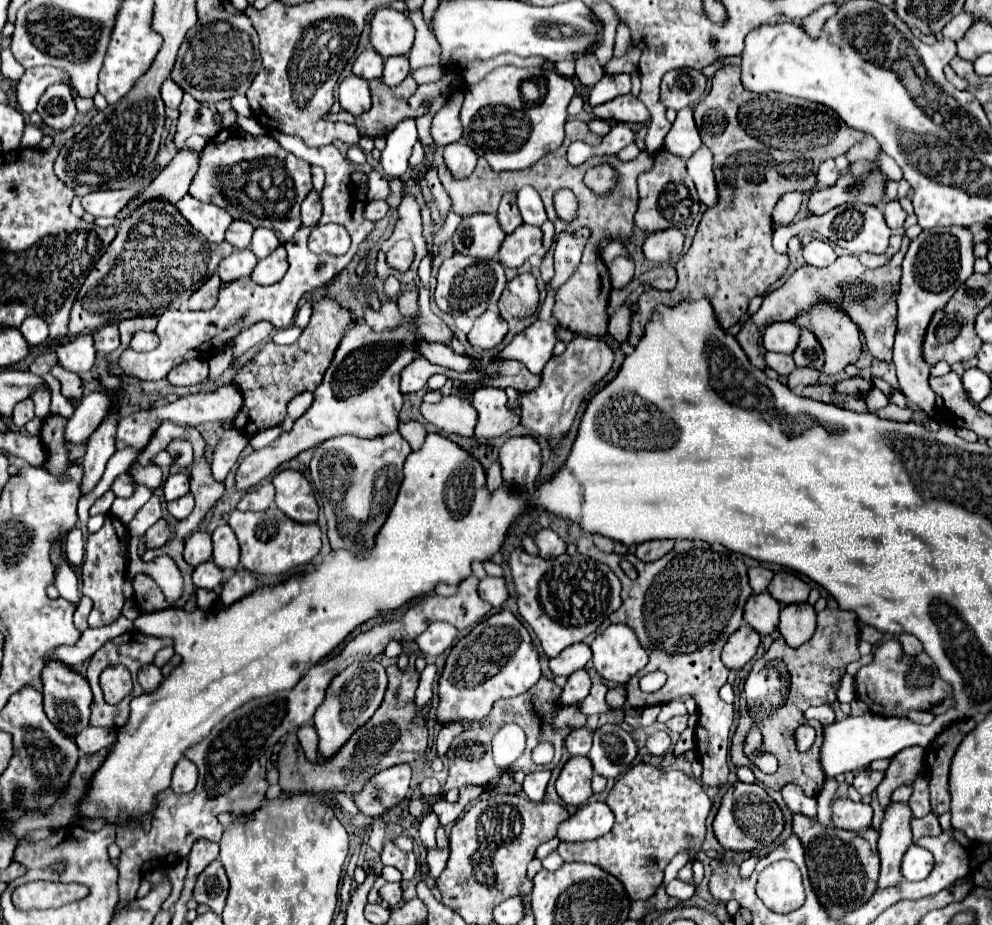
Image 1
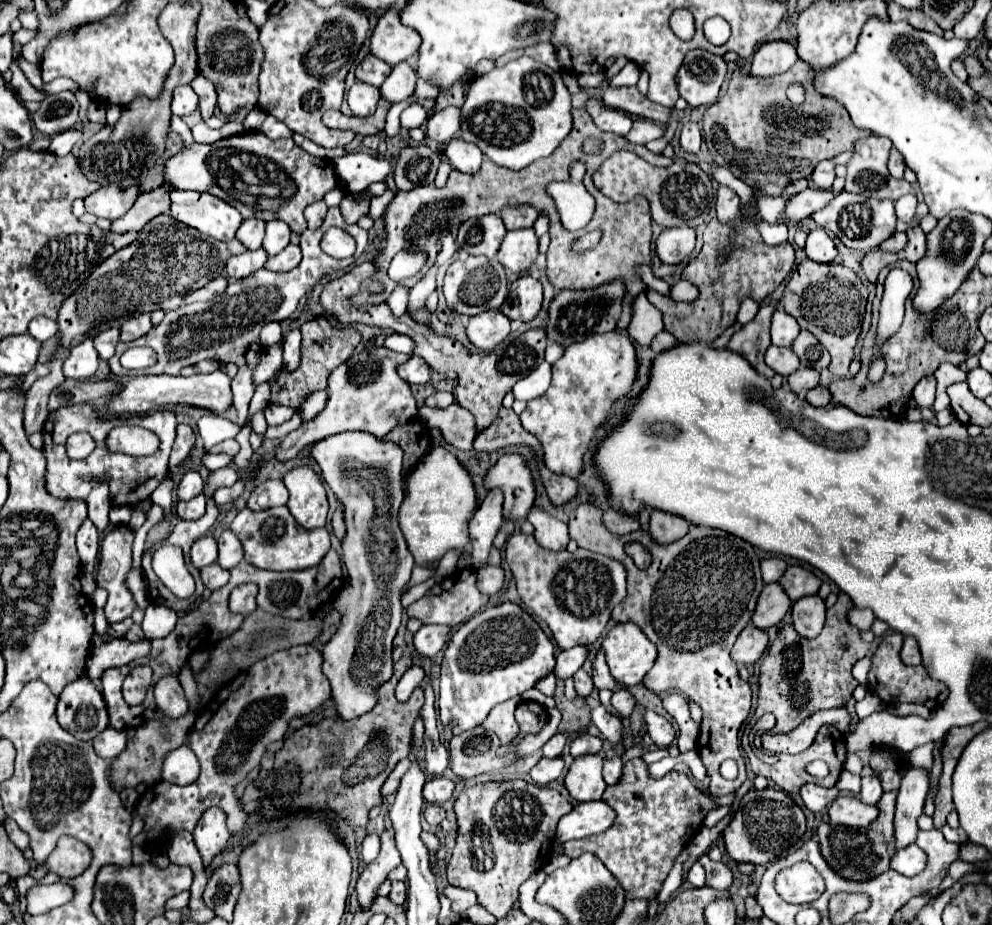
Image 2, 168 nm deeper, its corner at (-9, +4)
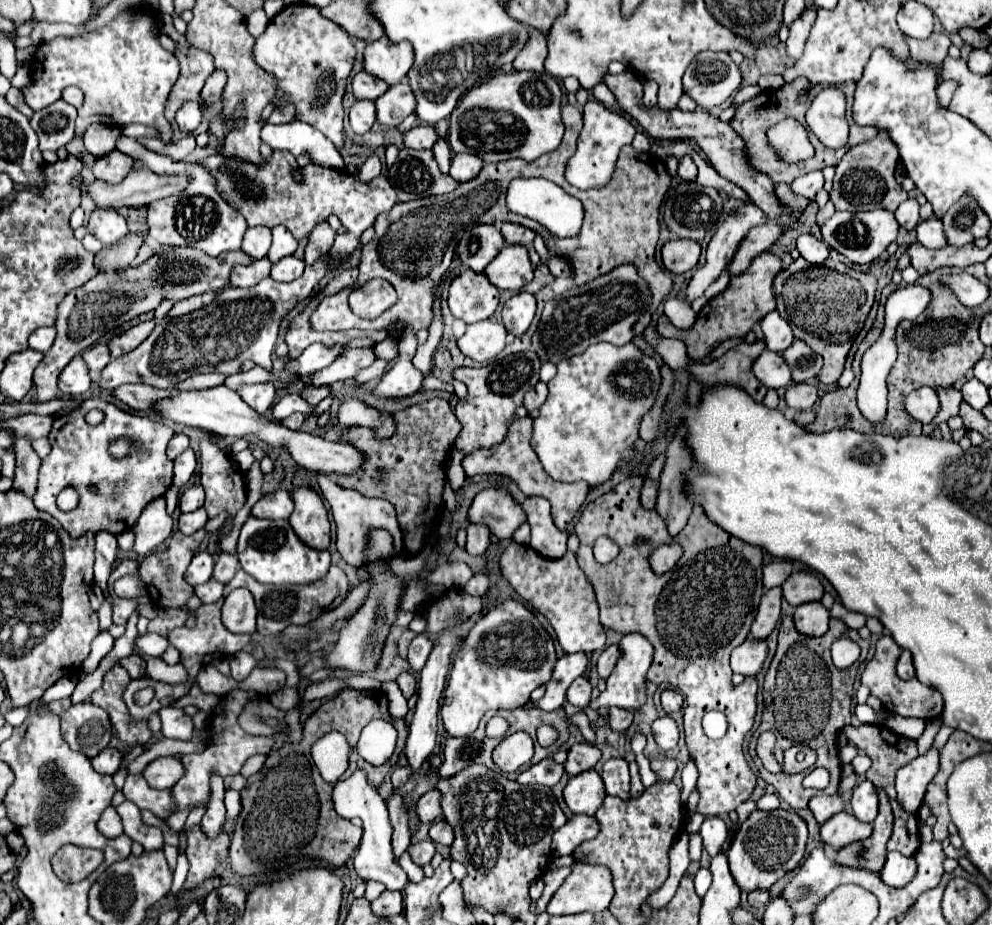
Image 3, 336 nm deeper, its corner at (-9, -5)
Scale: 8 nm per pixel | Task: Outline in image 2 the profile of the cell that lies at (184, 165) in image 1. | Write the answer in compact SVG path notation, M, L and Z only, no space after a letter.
M159 186L155 190L151 190L149 194L143 192L137 202L129 208L129 212L121 218L117 218L113 224L111 224L111 232L115 234L125 234L125 232L141 232L143 226L147 222L151 222L155 216L163 214L169 210L169 192L171 192L171 186Z

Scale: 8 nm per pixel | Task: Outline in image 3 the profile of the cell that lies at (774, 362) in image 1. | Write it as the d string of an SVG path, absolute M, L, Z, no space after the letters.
M765 349L759 359L753 363L753 373L757 379L761 379L761 383L765 383L765 387L787 387L791 383L791 371L783 359L781 353L773 353L769 349Z

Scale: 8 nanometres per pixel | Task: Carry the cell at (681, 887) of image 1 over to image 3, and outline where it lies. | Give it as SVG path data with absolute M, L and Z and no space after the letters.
M699 869L695 875L695 891L699 897L703 897L707 893L707 889L711 887L711 871L709 869Z

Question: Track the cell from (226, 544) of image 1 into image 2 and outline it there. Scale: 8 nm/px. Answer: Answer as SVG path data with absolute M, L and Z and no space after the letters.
M225 530L219 536L219 560L217 560L217 564L225 570L231 570L241 560L243 560L243 546L241 546L239 538L233 532Z

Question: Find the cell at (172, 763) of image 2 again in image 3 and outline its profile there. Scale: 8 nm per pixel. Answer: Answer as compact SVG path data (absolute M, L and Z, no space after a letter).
M159 757L145 767L143 777L153 789L171 789L183 777L183 773L185 767L179 757Z

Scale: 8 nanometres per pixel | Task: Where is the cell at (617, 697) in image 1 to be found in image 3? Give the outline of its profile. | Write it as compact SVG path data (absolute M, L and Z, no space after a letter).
M609 707L609 719L607 719L607 725L613 729L613 731L627 731L633 723L633 713L627 711L627 709L621 709L621 707Z

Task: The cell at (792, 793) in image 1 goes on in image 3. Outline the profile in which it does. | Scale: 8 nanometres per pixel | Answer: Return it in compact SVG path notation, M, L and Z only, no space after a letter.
M817 795L809 801L809 809L813 811L813 815L819 823L825 823L835 813L845 811L845 803L839 795Z

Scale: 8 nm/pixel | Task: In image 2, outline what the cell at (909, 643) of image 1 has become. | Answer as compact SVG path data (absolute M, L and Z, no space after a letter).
M907 636L905 642L903 642L901 660L903 660L903 664L907 664L907 666L917 666L917 664L921 664L921 652L919 652L917 640L915 640L913 636Z

